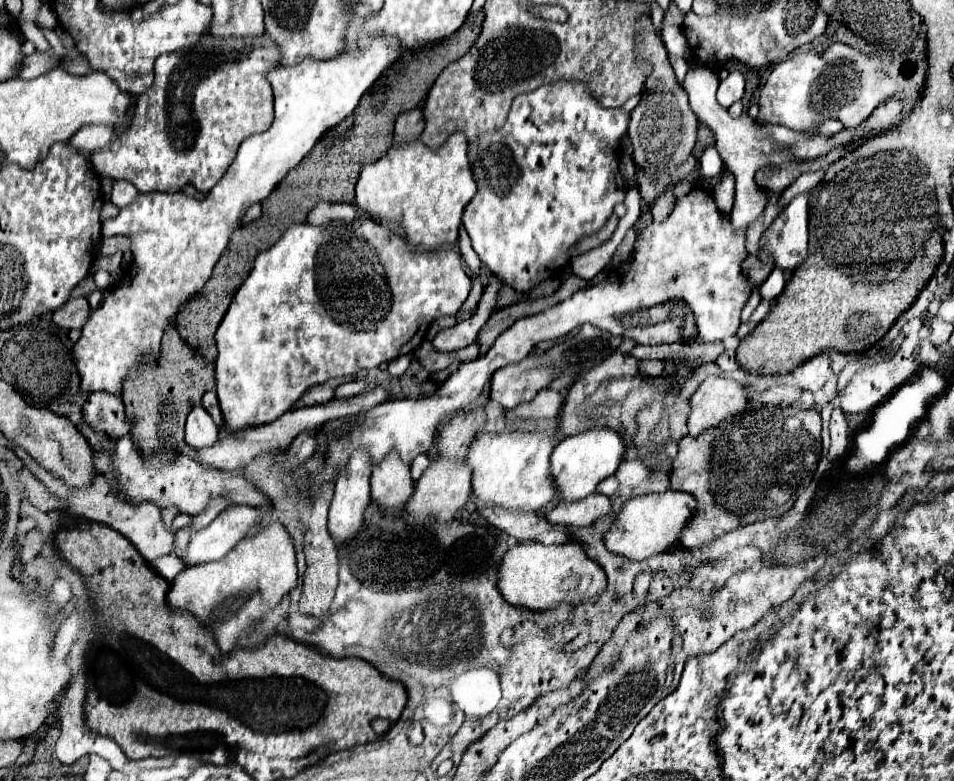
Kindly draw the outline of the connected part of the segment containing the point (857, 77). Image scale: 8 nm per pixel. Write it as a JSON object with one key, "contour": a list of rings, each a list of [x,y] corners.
{"contour":[[[833,43],[821,53],[799,53],[775,65],[759,95],[759,123],[777,123],[795,131],[807,131],[825,119],[837,119],[845,127],[857,127],[883,101],[895,97],[897,83],[879,77],[883,63],[871,59],[857,49]]]}

